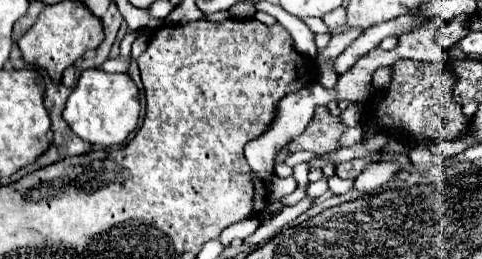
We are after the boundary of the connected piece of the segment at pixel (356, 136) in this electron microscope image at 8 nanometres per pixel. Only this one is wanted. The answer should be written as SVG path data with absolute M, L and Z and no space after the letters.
M358 126L347 129L340 138L339 149L351 147L362 140L363 140L362 127Z

